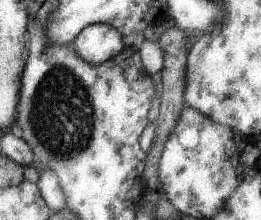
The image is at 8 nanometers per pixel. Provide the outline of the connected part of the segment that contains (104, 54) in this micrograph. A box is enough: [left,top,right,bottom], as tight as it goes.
[72,24,126,65]

